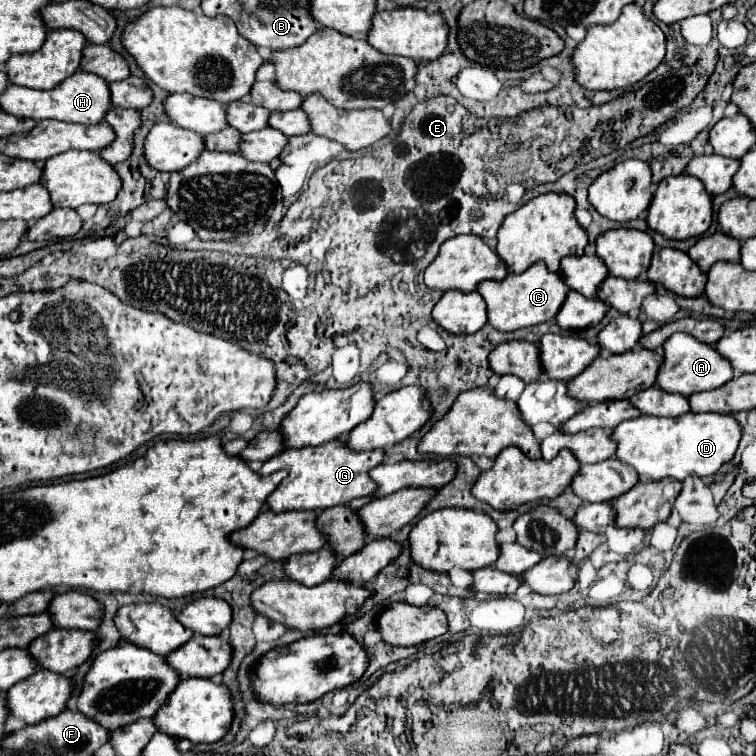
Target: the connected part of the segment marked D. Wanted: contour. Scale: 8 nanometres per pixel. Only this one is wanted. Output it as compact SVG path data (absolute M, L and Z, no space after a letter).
M687 412L679 418L639 416L625 420L613 430L613 440L617 442L615 456L633 466L639 476L647 474L653 480L673 478L681 482L687 476L705 478L717 474L723 464L733 460L741 434L743 432L733 414Z

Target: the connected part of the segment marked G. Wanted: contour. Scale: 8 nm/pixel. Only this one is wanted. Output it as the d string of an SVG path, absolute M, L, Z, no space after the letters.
M331 440L321 446L303 446L303 448L285 448L281 454L269 458L259 474L273 474L287 468L289 476L279 484L279 488L267 498L267 504L273 512L285 510L325 510L331 506L347 504L355 498L373 496L377 484L371 480L369 470L381 464L385 450L355 452L341 440Z

